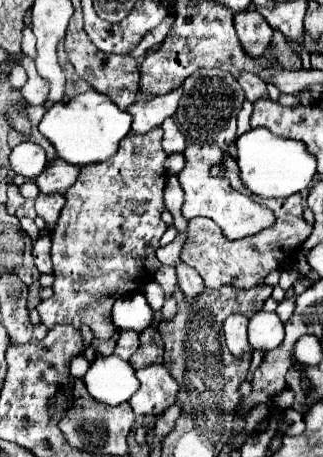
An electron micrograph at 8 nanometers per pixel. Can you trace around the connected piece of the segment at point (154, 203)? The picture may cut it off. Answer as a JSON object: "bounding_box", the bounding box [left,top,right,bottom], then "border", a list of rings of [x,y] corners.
{"bounding_box":[37,128,167,338],"border":[[[153,128],[147,134],[127,134],[121,140],[117,154],[109,158],[105,166],[83,166],[77,182],[65,192],[67,204],[61,210],[55,228],[51,230],[51,260],[55,276],[53,296],[41,300],[37,306],[41,322],[47,328],[53,328],[55,324],[73,324],[75,328],[81,328],[87,324],[97,338],[111,338],[115,334],[115,326],[107,320],[107,316],[115,300],[129,292],[143,290],[143,286],[159,270],[161,262],[157,260],[155,250],[159,248],[159,240],[167,230],[167,224],[161,220],[165,210],[163,190],[167,182],[167,154],[161,146],[161,140],[163,128]]]}

